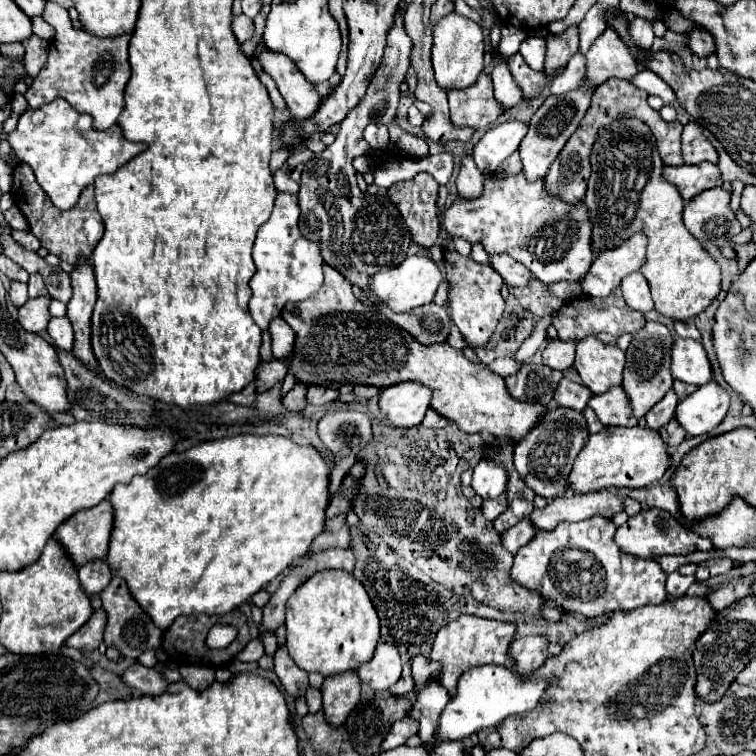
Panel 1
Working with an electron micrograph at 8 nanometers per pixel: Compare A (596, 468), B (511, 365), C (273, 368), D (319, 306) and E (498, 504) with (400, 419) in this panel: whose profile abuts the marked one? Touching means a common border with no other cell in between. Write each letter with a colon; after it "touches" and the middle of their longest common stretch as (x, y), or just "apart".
A: apart
B: apart
C: apart
D: touches (415, 382)
E: apart

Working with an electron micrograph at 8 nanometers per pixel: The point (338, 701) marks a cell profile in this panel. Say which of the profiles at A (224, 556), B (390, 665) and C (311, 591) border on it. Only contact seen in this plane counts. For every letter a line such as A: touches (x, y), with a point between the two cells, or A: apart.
A: apart
B: touches (359, 677)
C: touches (340, 672)

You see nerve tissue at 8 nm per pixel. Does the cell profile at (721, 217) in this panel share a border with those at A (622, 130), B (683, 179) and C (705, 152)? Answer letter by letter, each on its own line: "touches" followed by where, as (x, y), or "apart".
A: touches (687, 228)
B: touches (702, 192)
C: apart

